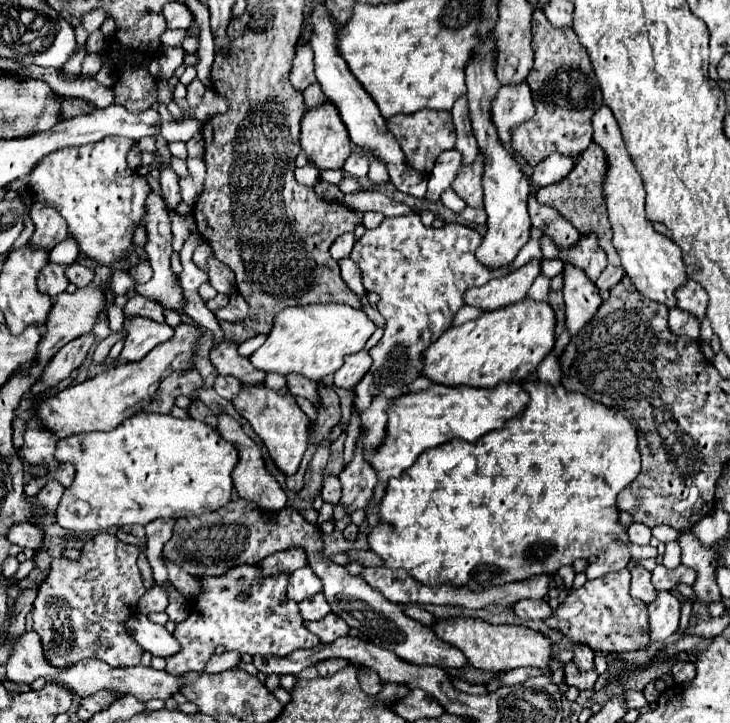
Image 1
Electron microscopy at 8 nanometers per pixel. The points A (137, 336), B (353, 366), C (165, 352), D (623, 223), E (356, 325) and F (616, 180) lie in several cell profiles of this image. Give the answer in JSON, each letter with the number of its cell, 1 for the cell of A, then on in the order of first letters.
{"A":1,"B":2,"C":3,"D":4,"E":5,"F":4}

